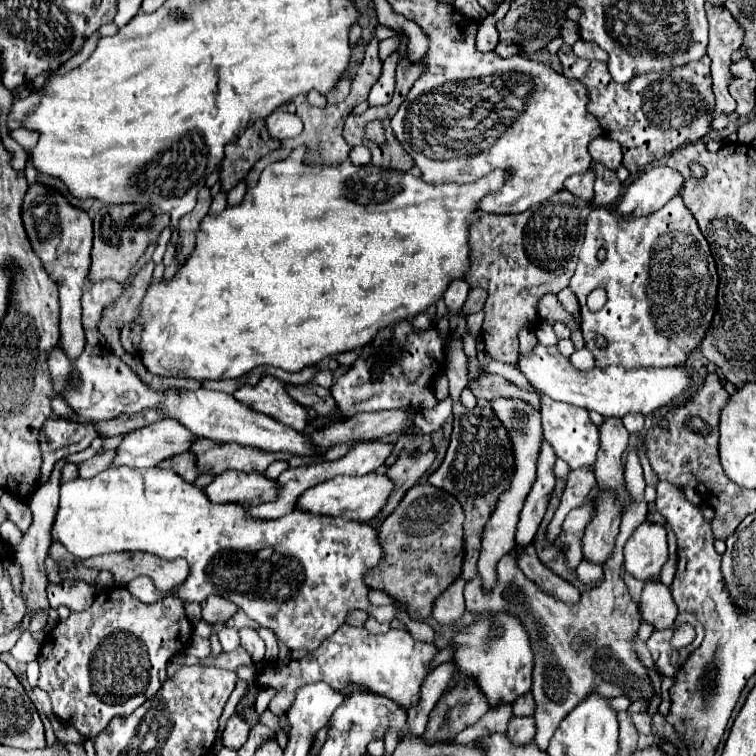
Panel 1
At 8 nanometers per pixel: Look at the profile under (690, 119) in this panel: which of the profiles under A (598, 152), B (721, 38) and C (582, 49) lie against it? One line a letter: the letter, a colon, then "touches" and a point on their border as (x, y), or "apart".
A: touches (618, 143)
B: touches (711, 83)
C: touches (585, 58)

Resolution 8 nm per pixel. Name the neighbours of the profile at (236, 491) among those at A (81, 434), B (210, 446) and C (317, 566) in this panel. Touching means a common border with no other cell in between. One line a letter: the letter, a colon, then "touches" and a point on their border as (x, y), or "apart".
A: apart
B: touches (240, 471)
C: touches (220, 503)

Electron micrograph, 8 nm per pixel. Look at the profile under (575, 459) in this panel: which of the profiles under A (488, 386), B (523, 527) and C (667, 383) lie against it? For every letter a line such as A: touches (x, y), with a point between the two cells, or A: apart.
A: touches (540, 401)
B: touches (551, 446)
C: touches (553, 399)

